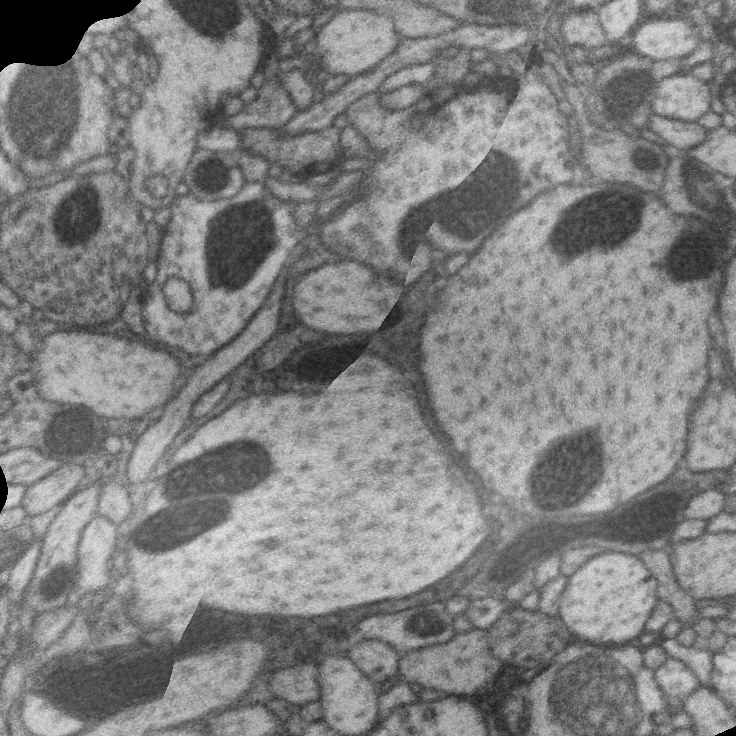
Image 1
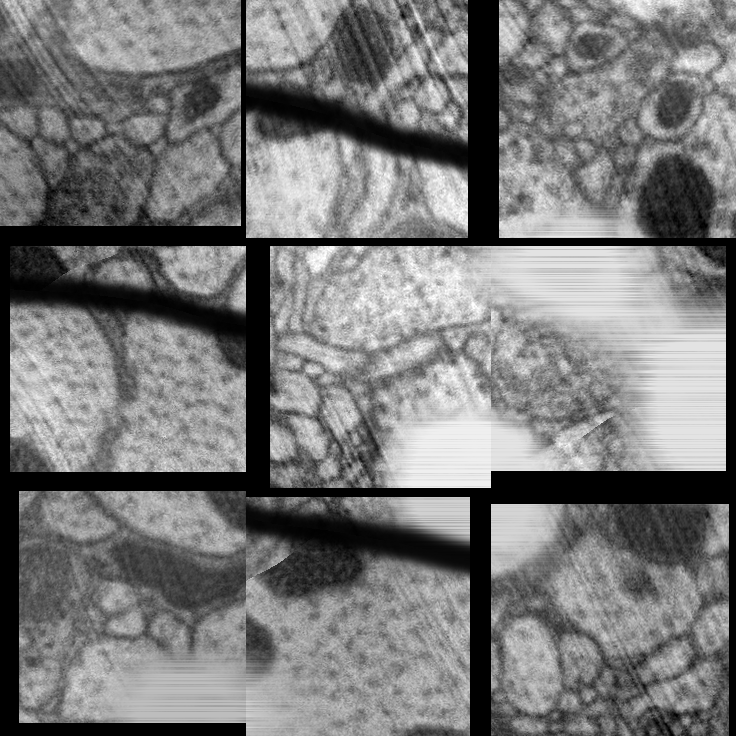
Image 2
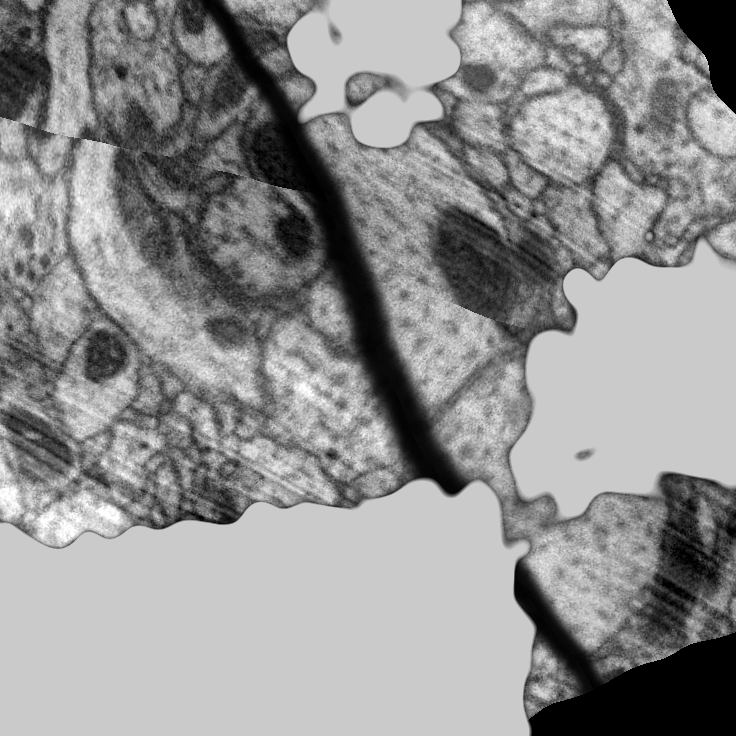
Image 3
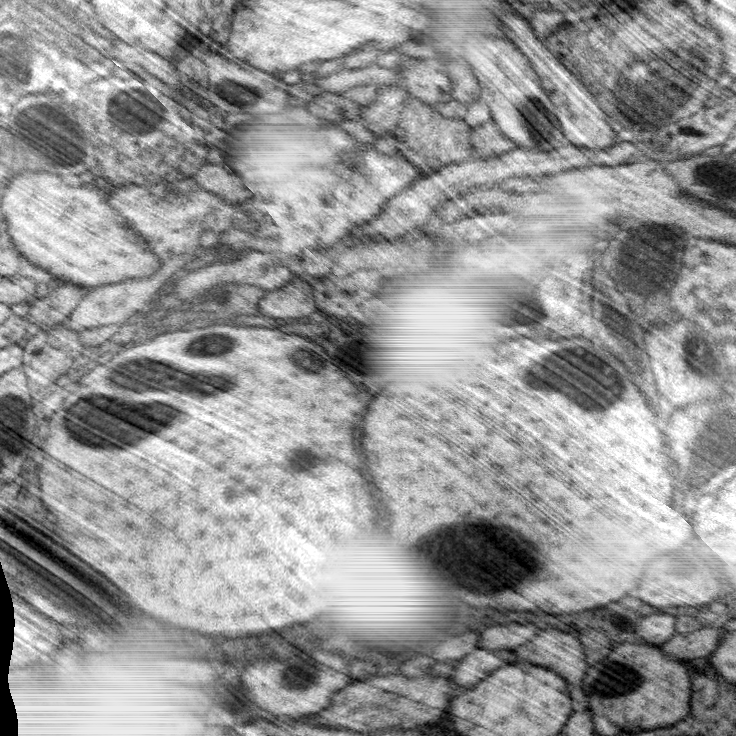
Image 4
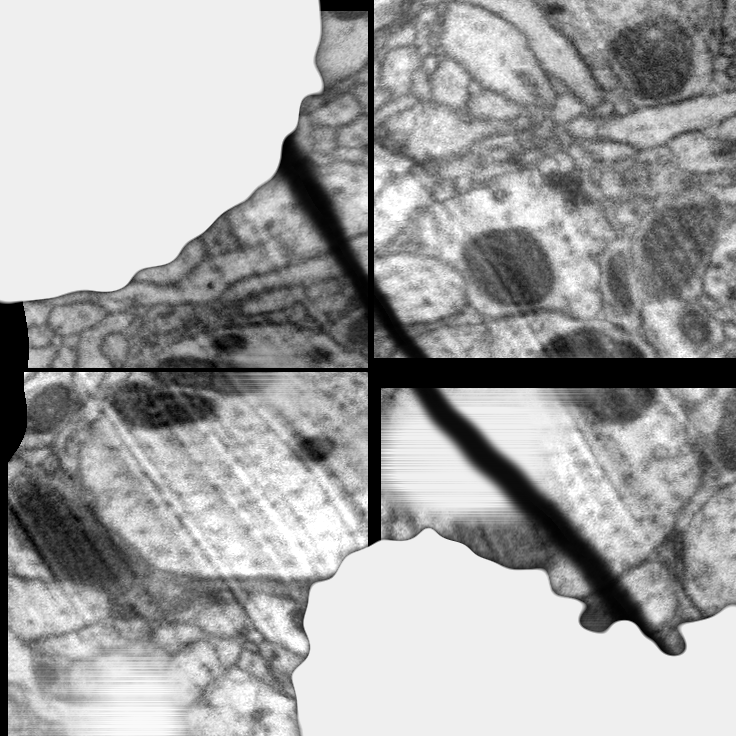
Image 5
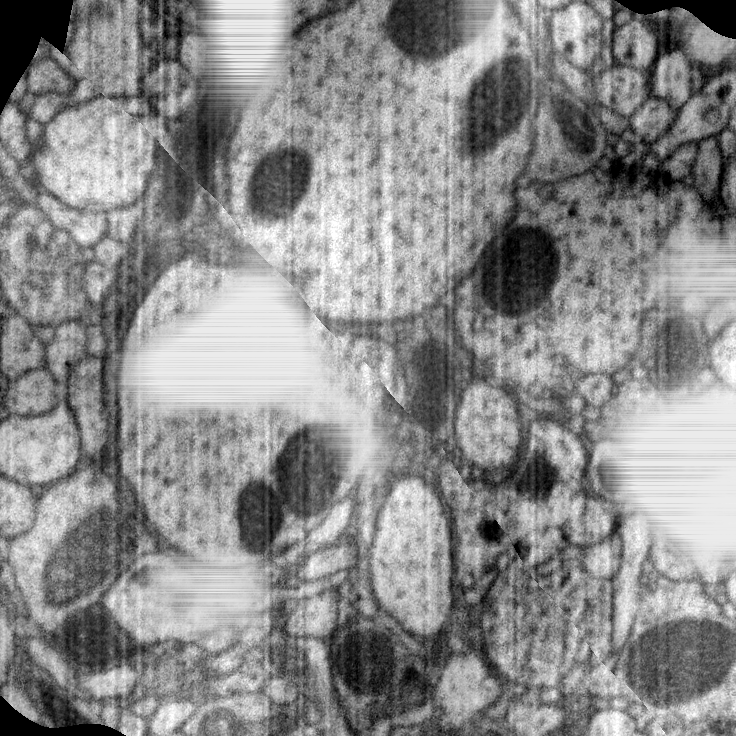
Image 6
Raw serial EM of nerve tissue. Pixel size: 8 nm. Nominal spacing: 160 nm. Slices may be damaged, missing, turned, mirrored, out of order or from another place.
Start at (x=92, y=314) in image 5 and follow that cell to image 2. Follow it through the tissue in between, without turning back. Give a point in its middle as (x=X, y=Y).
(x=404, y=120)

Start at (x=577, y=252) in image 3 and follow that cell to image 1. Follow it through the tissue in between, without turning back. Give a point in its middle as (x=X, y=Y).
(x=462, y=666)

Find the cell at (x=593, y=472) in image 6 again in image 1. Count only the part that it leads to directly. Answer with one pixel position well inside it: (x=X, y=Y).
(x=210, y=176)

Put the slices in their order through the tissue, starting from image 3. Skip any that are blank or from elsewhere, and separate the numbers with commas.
3, 4, 5, 1, 2, 6

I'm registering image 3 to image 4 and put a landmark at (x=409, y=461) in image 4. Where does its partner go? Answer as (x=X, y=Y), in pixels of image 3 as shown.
(x=432, y=356)

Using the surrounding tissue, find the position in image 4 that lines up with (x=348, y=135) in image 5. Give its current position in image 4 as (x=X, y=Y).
(x=344, y=105)

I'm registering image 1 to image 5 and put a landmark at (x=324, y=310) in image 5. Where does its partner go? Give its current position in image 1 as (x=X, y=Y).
(x=267, y=374)

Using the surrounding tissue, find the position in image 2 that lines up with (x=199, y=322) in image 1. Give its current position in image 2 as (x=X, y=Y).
(x=220, y=256)

